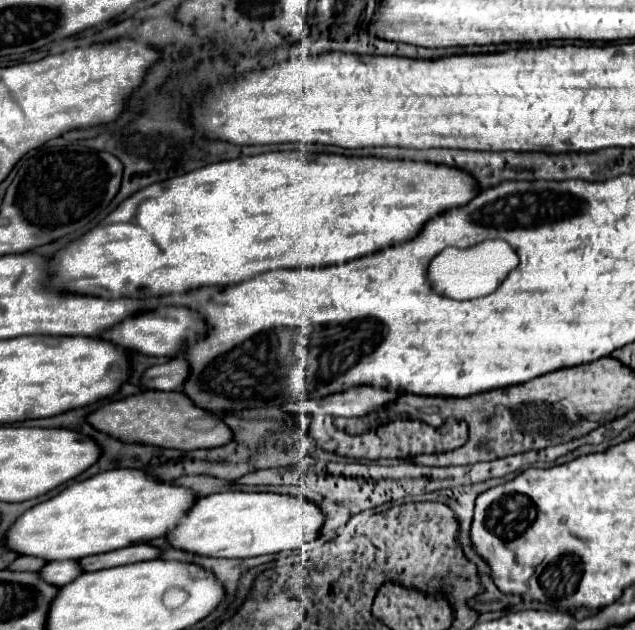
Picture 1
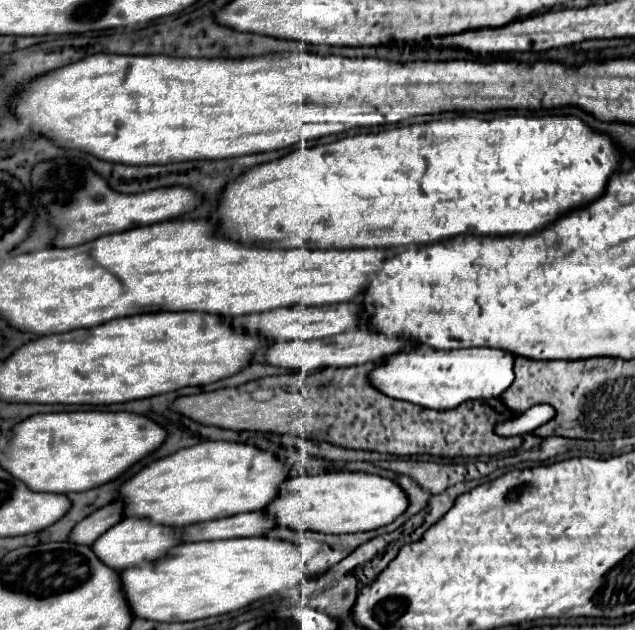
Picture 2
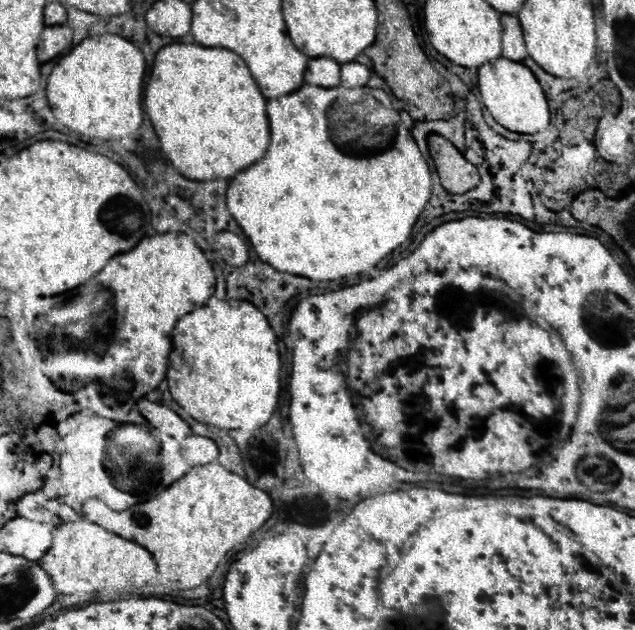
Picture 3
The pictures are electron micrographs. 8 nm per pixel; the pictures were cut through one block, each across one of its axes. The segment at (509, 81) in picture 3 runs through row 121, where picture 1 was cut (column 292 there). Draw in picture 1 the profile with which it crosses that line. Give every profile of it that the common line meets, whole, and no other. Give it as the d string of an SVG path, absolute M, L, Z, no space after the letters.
M220 492L198 498L192 506L192 512L180 520L180 524L168 534L168 540L174 548L182 548L194 554L204 556L222 556L222 558L250 558L260 554L274 554L282 550L298 550L304 542L312 542L322 534L326 522L324 510L314 500L304 500L288 494L270 494L270 492Z

